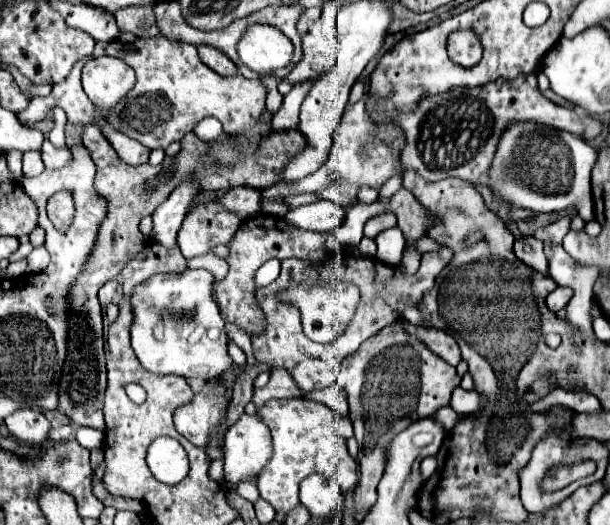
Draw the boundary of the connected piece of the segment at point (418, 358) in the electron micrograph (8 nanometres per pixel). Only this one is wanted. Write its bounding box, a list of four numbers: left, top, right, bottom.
[336,322,460,508]

